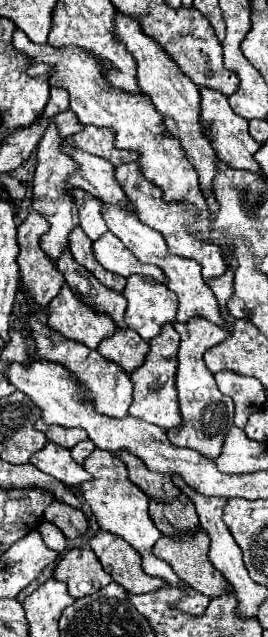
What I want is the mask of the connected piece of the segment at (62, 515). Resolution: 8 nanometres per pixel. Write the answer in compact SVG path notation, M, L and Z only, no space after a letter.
M51 502L45 510L45 520L55 524L67 538L79 538L89 530L89 522L81 510L67 508L61 502Z

